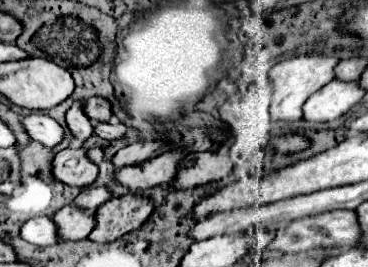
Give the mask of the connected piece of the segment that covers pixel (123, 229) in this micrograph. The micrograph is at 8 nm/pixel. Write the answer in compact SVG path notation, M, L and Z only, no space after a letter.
M123 195L117 199L105 201L105 205L95 209L95 227L89 233L89 239L95 243L111 243L125 233L131 233L147 221L153 211L153 203L145 197Z

